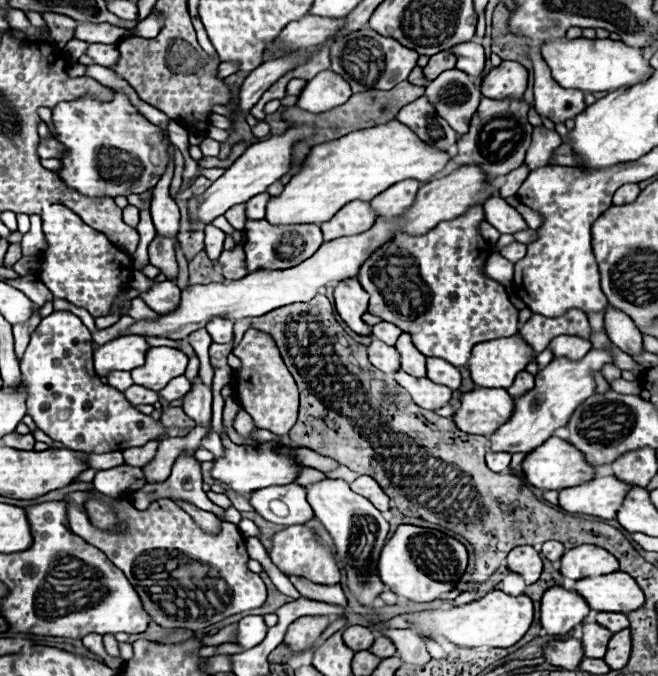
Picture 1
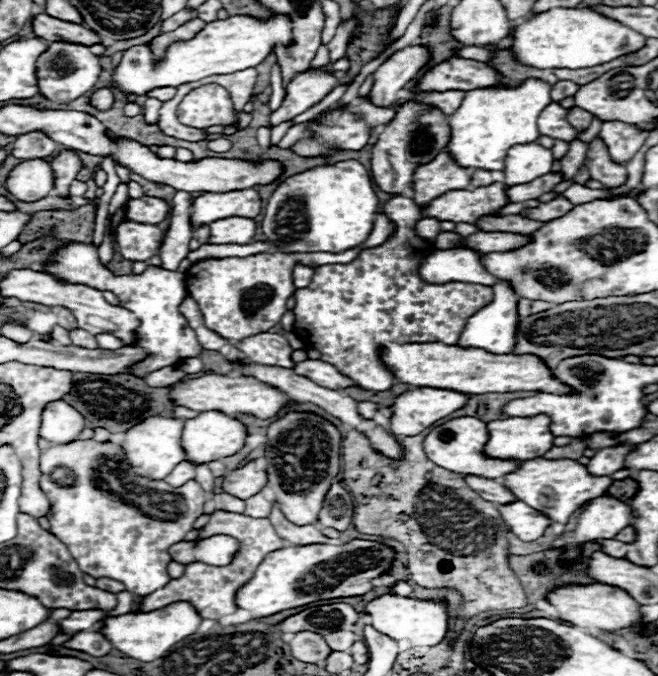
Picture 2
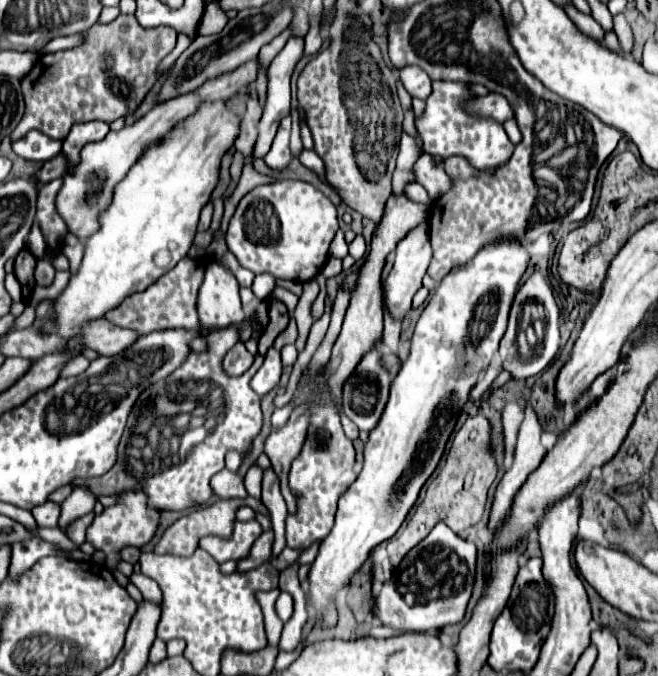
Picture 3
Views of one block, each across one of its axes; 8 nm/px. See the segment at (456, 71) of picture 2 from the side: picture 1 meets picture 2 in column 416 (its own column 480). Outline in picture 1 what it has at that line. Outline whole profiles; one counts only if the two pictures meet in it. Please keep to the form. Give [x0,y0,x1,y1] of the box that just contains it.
[480,62,528,98]

